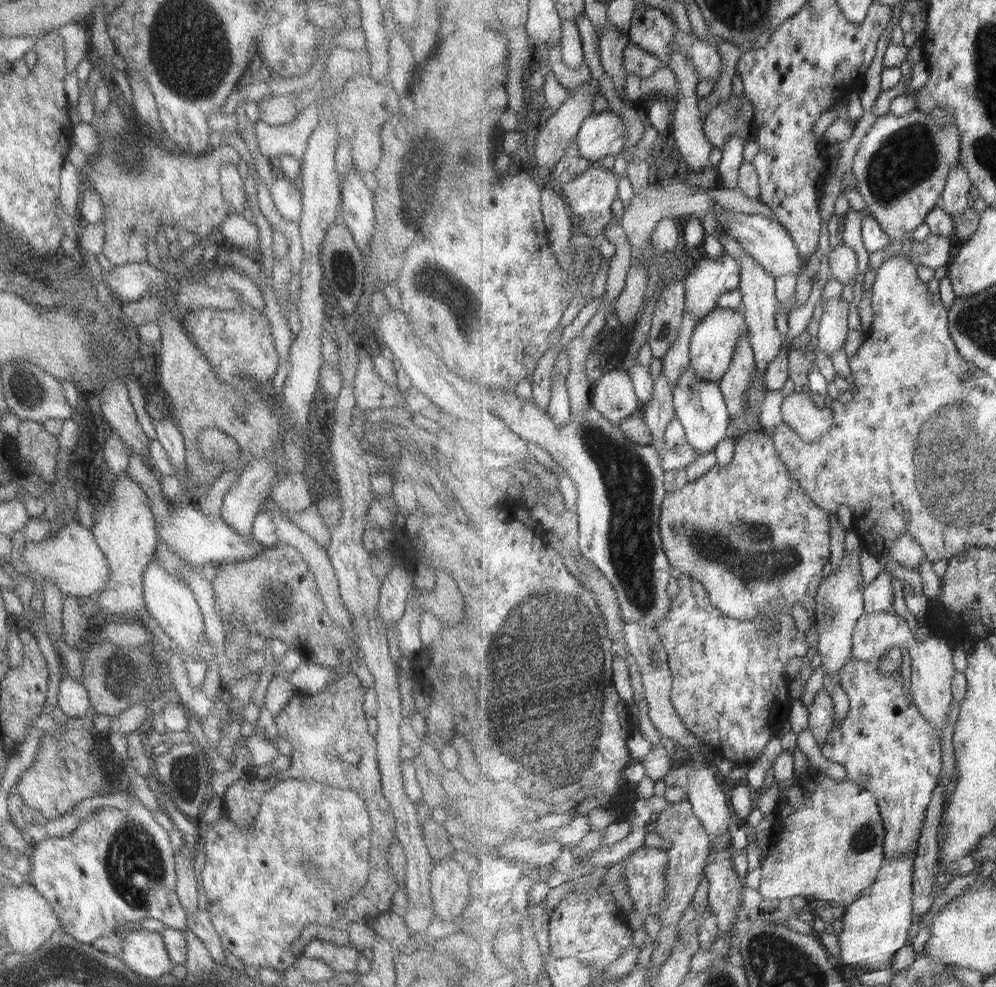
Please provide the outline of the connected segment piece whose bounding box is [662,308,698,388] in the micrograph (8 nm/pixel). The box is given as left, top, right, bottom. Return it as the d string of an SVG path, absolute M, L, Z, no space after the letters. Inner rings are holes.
M691 311L684 312L684 317L682 320L682 325L675 340L675 346L671 348L669 352L664 356L663 370L666 372L669 382L672 384L673 388L676 382L680 379L682 372L691 365L690 359L690 348L692 342L692 336L697 326L697 320Z

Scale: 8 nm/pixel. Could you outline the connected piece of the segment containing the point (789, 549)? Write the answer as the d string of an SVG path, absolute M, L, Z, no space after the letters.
M747 431L736 442L736 451L731 464L724 467L714 466L705 476L686 483L680 489L670 488L662 504L662 513L659 517L659 528L663 537L663 549L673 568L678 569L682 575L689 575L693 580L703 584L710 593L711 603L725 616L739 621L757 621L761 617L773 619L781 613L789 613L791 607L797 602L810 613L816 605L816 595L823 583L825 564L831 558L831 525L830 513L823 510L801 486L800 482L790 473L790 468L779 456L774 440L761 431Z

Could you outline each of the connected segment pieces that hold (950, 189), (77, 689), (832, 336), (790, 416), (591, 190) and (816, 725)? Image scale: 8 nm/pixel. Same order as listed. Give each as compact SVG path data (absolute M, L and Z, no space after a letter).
M959 156L959 163L949 171L946 187L938 207L946 210L951 216L967 212L969 208L973 208L975 205L975 199L971 194L973 185L971 175L967 167L961 163Z
M64 675L57 686L57 708L67 717L80 717L90 709L89 696L79 681Z
M841 298L829 300L817 336L819 350L833 354L839 348L843 348L849 334L847 320L849 320L849 304Z
M811 393L785 394L782 402L784 421L796 430L806 442L815 442L830 432L835 423L832 409L817 408Z
M601 161L583 164L580 173L572 181L563 183L560 196L565 201L568 211L582 218L582 225L588 236L599 236L605 232L605 226L611 222L611 204L619 199L619 177L603 166Z
M820 690L814 697L813 702L807 707L808 726L813 732L813 736L821 746L826 743L827 736L830 735L835 724L836 704L827 690Z

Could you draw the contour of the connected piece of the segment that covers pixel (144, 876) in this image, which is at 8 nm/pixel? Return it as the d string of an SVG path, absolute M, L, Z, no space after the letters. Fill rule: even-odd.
M132 794L128 796L128 807L119 810L118 808L103 807L97 809L87 818L79 821L79 824L71 830L67 835L54 839L44 837L41 842L36 843L31 847L28 853L30 857L30 871L27 874L27 881L41 895L46 903L51 907L59 921L60 929L68 934L77 942L89 945L99 936L104 936L110 933L118 924L130 924L136 926L139 922L143 922L146 918L159 920L172 929L180 930L182 933L186 931L186 912L181 908L177 895L174 893L174 884L176 874L174 871L174 853L170 848L168 832L165 831L158 823L153 820L151 813L141 802Z

